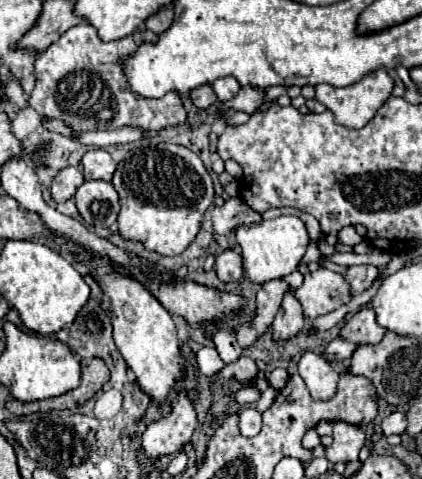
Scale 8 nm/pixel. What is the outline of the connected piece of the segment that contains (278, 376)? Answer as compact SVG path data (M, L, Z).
M276 368L276 370L268 376L268 384L270 384L272 388L276 388L276 390L280 390L280 388L286 384L286 380L288 380L288 372L282 370L282 368Z

